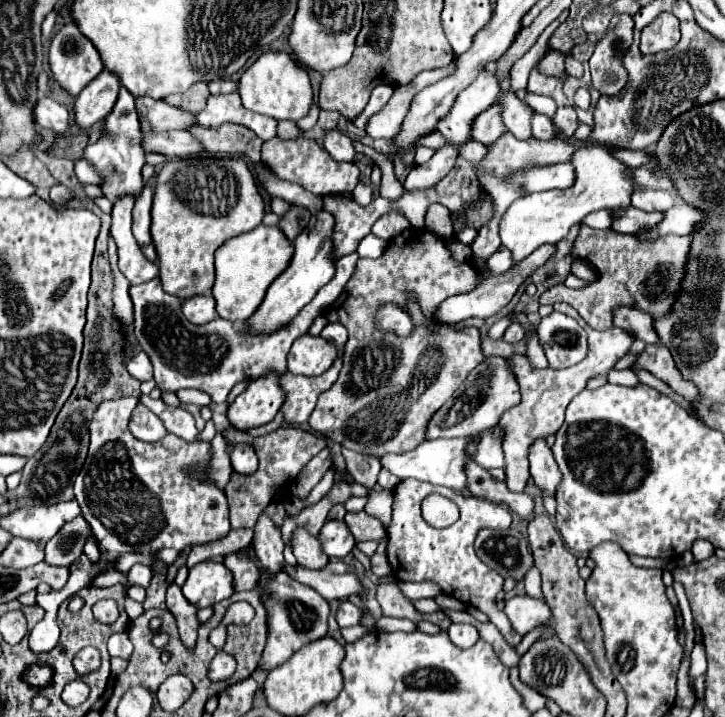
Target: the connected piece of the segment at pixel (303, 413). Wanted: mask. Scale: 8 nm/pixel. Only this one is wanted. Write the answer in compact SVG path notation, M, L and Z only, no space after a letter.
M337 358L337 362L325 374L315 376L315 378L295 376L291 372L285 372L281 376L281 386L287 392L287 400L281 408L285 414L285 420L291 424L305 422L315 408L317 396L321 392L325 392L327 388L331 388L331 384L337 380L341 366L343 366L343 362L341 362L341 358Z

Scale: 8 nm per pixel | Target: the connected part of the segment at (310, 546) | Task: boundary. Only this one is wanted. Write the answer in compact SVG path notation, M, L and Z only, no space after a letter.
M297 530L293 534L293 554L299 566L307 570L323 570L329 564L329 556L321 550L319 540L305 534L305 530Z

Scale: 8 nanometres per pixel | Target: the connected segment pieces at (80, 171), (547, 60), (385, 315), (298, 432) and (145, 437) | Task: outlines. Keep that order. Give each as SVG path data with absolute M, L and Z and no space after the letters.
M83 158L75 164L75 174L77 174L77 178L79 178L81 184L101 184L101 176Z
M549 50L537 64L537 70L545 76L553 76L553 78L561 78L563 82L569 78L565 72L565 60L567 54L561 50Z
M387 302L385 306L381 306L381 310L377 310L377 330L381 330L383 334L391 332L405 338L415 330L415 326L409 314L401 310L401 306L393 306L393 302Z
M281 426L275 432L267 436L257 436L257 442L253 442L253 448L259 458L259 468L253 474L237 474L233 472L233 478L229 480L229 486L225 486L225 496L229 500L229 522L231 530L235 528L255 528L257 516L265 510L267 504L271 504L279 494L289 494L287 484L293 484L293 480L299 476L299 472L305 468L305 464L321 450L325 448L325 438L315 436L313 432L305 432L299 426Z
M141 402L135 406L135 410L131 414L129 430L135 438L139 438L143 442L157 442L167 434L165 426L161 426L161 418L153 416L147 406L141 406Z

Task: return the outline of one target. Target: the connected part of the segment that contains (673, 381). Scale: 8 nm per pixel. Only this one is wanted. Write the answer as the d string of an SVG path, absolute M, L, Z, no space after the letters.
M645 346L645 350L639 354L639 358L633 366L649 370L653 376L657 376L665 384L669 384L683 398L687 398L687 400L697 398L695 384L681 378L681 372L675 368L673 356L665 346Z

